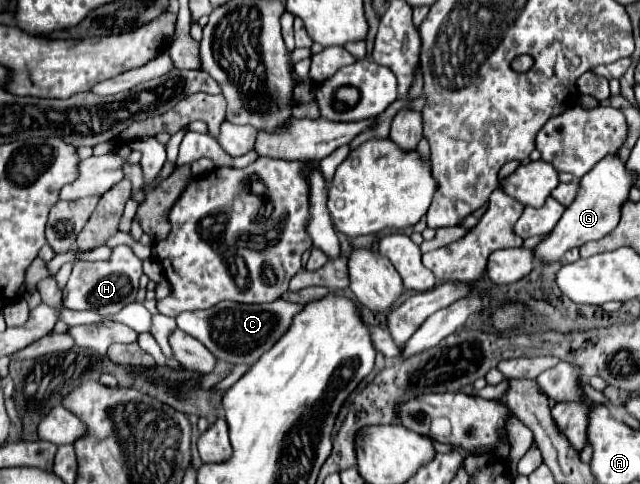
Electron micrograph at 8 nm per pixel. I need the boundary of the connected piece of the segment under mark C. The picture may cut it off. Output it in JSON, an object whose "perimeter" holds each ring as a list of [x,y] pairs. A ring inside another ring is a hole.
{"perimeter":[[[277,298],[267,304],[239,304],[239,302],[225,300],[215,304],[209,310],[183,312],[175,320],[179,330],[203,342],[209,348],[209,352],[215,354],[219,360],[231,366],[241,362],[247,366],[253,366],[291,328],[293,316],[301,310],[303,310],[303,304],[291,304],[283,298]]]}

